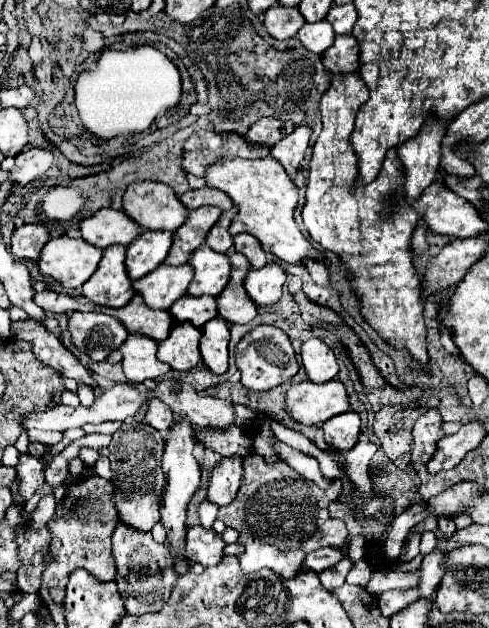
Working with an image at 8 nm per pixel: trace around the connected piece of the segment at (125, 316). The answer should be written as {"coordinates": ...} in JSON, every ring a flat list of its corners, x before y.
{"coordinates":[[134,296,124,308,104,308,104,314,118,318,130,334,144,334,162,342,168,338,172,328,172,316,168,310,152,310,146,306,142,296]]}

